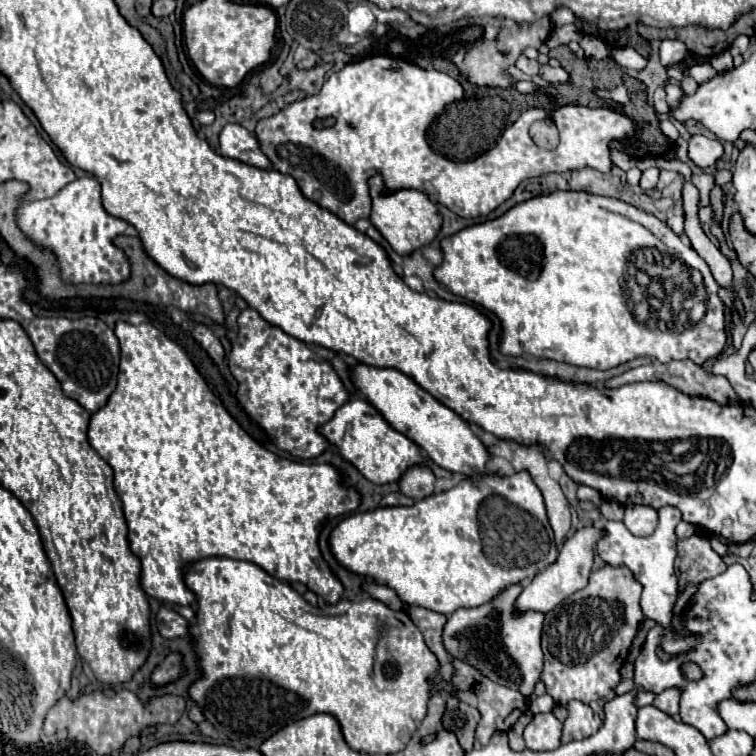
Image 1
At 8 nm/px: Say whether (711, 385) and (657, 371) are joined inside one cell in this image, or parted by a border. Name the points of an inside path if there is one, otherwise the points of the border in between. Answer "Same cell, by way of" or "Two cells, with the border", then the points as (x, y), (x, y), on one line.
Same cell, by way of (692, 386)

